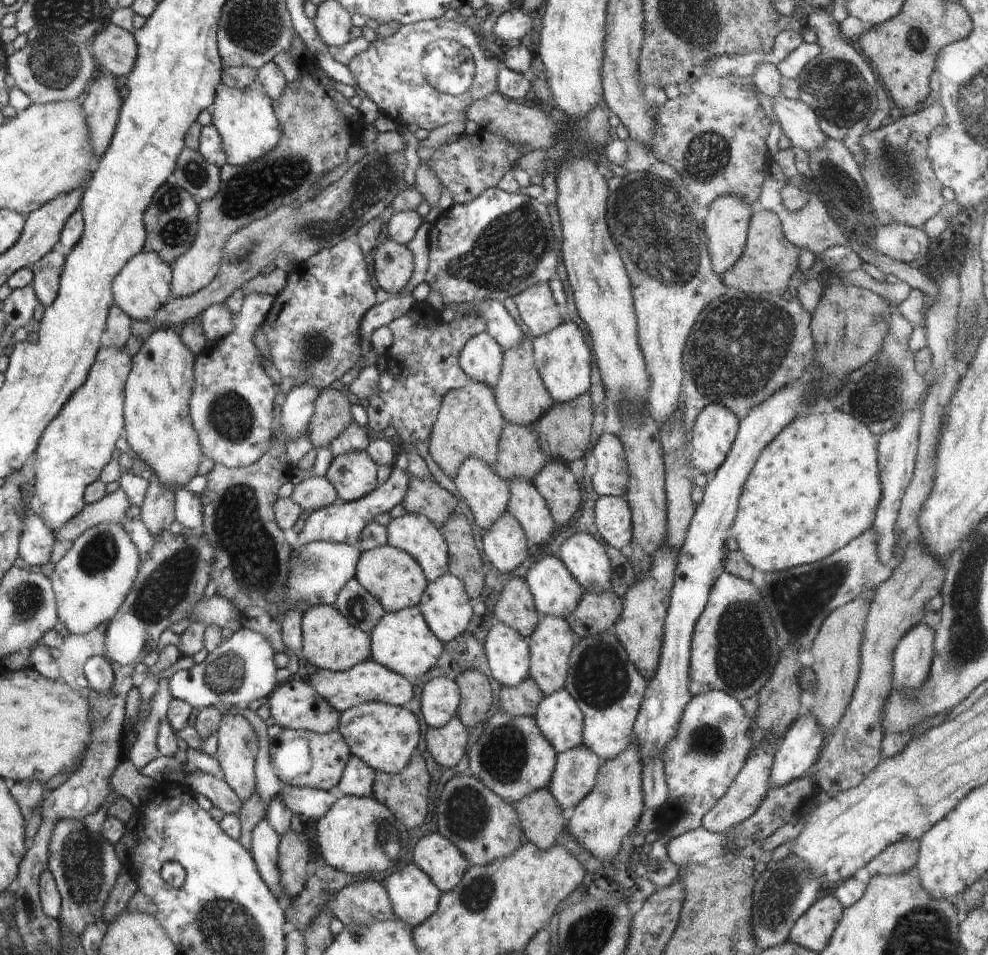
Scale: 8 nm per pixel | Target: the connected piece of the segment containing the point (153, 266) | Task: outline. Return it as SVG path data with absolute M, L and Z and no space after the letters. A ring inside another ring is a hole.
M143 250L131 259L115 278L115 299L118 308L134 321L152 320L171 299L171 266L155 252Z

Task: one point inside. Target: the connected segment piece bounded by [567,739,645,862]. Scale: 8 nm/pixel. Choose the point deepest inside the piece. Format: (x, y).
(609, 812)

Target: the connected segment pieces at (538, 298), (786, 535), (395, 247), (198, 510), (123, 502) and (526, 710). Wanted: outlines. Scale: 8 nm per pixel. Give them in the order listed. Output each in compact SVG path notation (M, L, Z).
M536 284L513 296L513 299L522 322L528 326L534 337L552 332L565 321L558 311L548 284Z
M840 410L823 414L815 412L806 417L794 419L790 424L787 424L784 430L779 432L778 436L760 453L750 476L744 483L744 488L742 488L742 494L740 494L738 500L738 512L734 516L730 535L733 535L738 542L739 551L744 555L744 560L751 564L753 568L759 568L765 573L788 570L822 560L826 556L830 556L832 552L840 550L842 546L848 544L854 538L858 538L860 534L864 534L874 522L880 498L882 498L882 482L880 482L880 468L878 468L877 437L870 432L870 428L864 422L852 418L850 414L840 412Z
M388 240L377 245L375 254L370 256L374 267L373 281L376 287L396 294L406 286L413 275L413 254L407 245Z
M186 488L175 490L174 514L182 526L190 528L193 532L202 532L203 514L200 495Z
M118 487L115 492L108 493L98 502L86 504L86 507L74 519L64 524L64 527L60 530L53 532L54 538L59 542L63 540L73 541L92 526L120 522L122 518L125 518L130 506L128 496L124 494L122 488Z
M529 676L521 680L518 686L501 686L500 710L508 716L534 717L543 698L540 687Z

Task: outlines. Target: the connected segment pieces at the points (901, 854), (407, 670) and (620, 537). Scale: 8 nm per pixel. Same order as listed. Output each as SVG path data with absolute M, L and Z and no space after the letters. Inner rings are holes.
M919 839L900 840L887 846L876 858L873 858L855 873L856 877L865 884L876 874L890 876L890 874L902 874L913 870L918 862Z
M418 605L400 612L386 612L370 635L372 659L409 681L424 676L444 652L443 642L432 634Z
M602 495L595 502L594 520L597 537L619 551L631 544L632 514L623 497Z

